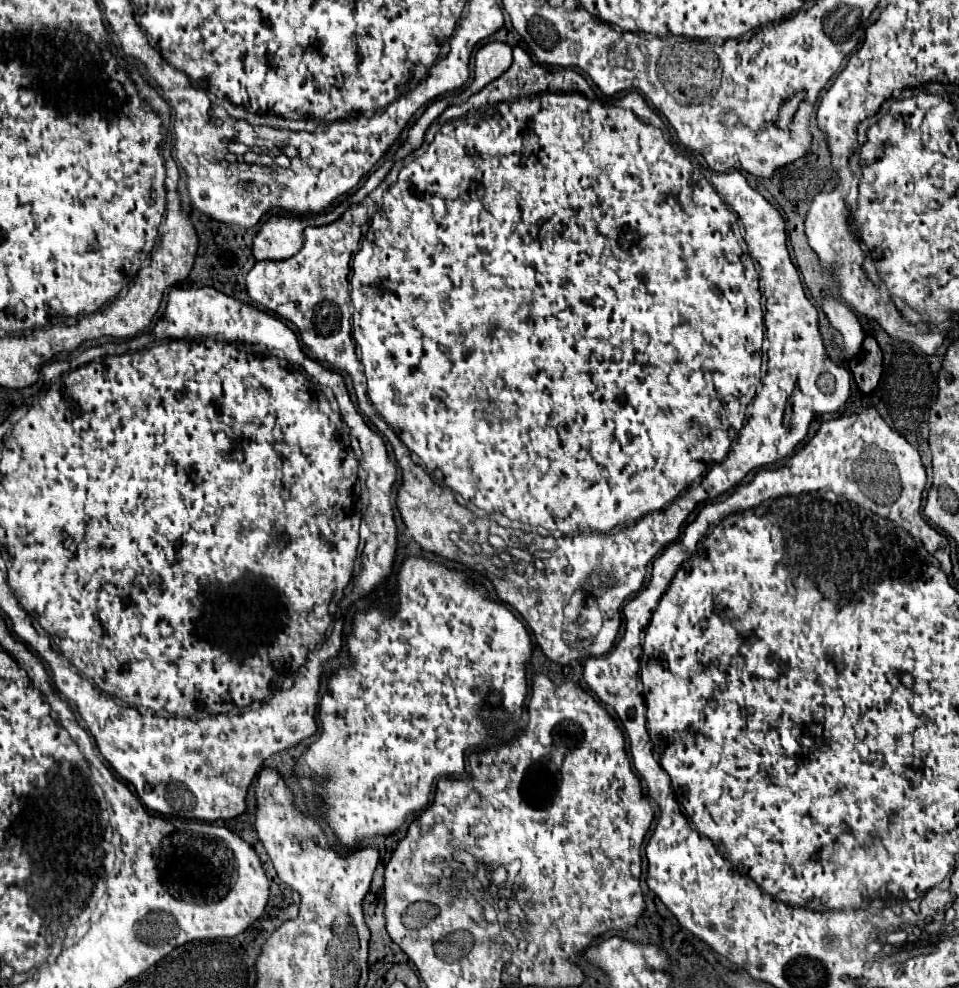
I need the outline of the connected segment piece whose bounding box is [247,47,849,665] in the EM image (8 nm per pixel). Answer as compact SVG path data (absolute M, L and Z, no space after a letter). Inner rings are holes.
M515 47L515 49L513 49L513 63L511 63L511 67L509 67L501 77L497 77L495 81L491 81L487 87L483 87L483 89L481 89L477 95L473 95L469 101L465 101L465 103L461 103L461 105L453 105L453 107L449 107L445 113L441 113L441 117L459 117L459 121L443 123L443 125L439 127L439 131L437 131L433 143L429 145L429 149L427 149L423 155L419 155L419 157L415 157L413 161L409 161L407 165L403 165L403 169L401 169L399 175L397 175L397 183L387 189L383 201L379 203L379 209L377 209L375 215L371 217L369 229L367 229L363 241L361 241L361 227L351 221L351 211L345 211L343 217L339 217L339 221L329 223L331 237L329 237L327 225L323 225L323 227L307 227L307 229L305 229L305 243L303 243L303 249L301 249L297 255L293 255L291 259L283 259L283 261L257 261L257 265L255 265L255 267L249 271L249 275L247 275L247 293L249 293L251 301L253 301L257 307L261 307L261 309L265 309L265 311L271 311L273 315L277 315L277 317L281 317L281 319L285 319L285 321L291 321L291 323L299 329L303 343L305 343L309 349L313 349L313 353L317 355L319 361L331 365L333 369L347 371L347 373L353 377L353 385L355 385L355 393L357 393L357 405L359 405L361 413L367 415L367 417L371 419L371 423L389 439L389 443L393 445L393 451L395 451L395 459L397 459L397 463L399 463L399 467L401 467L403 483L401 483L401 487L399 487L399 491L397 491L397 507L399 507L399 511L401 511L401 515L403 515L403 521L405 521L405 525L407 525L411 537L421 545L423 551L433 553L433 555L439 555L439 557L449 559L449 561L463 563L463 565L471 567L473 571L477 571L477 573L481 573L481 575L487 575L487 577L491 579L491 583L495 585L497 595L501 595L499 599L503 599L505 603L509 603L511 607L515 607L515 609L521 613L521 617L523 617L523 619L527 621L527 625L533 629L535 639L537 639L539 647L543 649L543 653L545 653L551 661L555 661L555 663L559 663L559 665L567 665L569 661L579 659L579 657L597 657L597 655L607 653L607 651L613 647L615 635L617 635L619 625L621 625L621 615L619 615L621 603L643 587L643 579L645 579L645 573L647 573L647 563L649 563L657 553L661 553L663 547L667 547L667 541L673 543L673 541L679 537L681 525L687 521L689 513L691 513L699 503L703 503L703 501L707 501L707 499L715 499L715 497L727 493L729 489L737 487L737 485L741 483L741 479L743 479L751 469L757 469L757 467L763 467L763 465L769 465L769 463L775 463L775 461L779 461L779 459L785 459L785 457L793 455L797 443L805 441L805 437L807 437L807 427L809 427L813 415L833 413L833 411L837 411L841 405L845 405L845 401L849 399L849 373L847 373L845 367L837 365L835 361L829 361L829 355L827 355L827 351L825 351L823 337L821 337L821 331L819 331L819 313L817 313L817 309L813 307L813 303L805 297L803 287L801 287L801 281L799 281L799 275L797 275L797 269L795 269L795 265L793 265L791 259L789 259L787 235L785 235L785 221L783 221L781 213L779 213L763 195L759 195L755 189L751 189L749 183L747 183L747 179L745 179L739 171L715 173L715 175L711 175L711 183L713 183L713 185L711 185L711 183L707 183L707 185L697 185L697 183L693 181L693 167L691 167L691 163L689 163L681 153L677 153L669 141L665 141L665 137L663 137L663 133L661 133L661 129L665 129L665 123L661 121L661 117L659 117L655 111L653 111L653 115L649 113L649 111L651 111L649 105L647 105L647 103L643 101L643 97L639 97L637 93L631 93L631 95L627 95L625 99L621 99L621 105L625 107L625 109L623 109L623 107L603 105L603 103L593 101L593 95L587 95L587 93L585 93L587 89L581 91L581 87L589 87L589 85L587 85L587 81L585 81L577 71L573 71L573 69L561 69L561 89L559 89L559 83L557 83L557 79L553 77L553 73L551 73L549 69L545 69L545 67L539 65L539 63L535 63L521 47ZM353 255L355 255L355 261L353 261L353 271L355 271L355 273L353 273L353 279L351 279L353 289L349 291L349 279L347 279L347 275L349 275L349 261L351 261ZM752 257L759 263L761 270L755 269L755 263L753 263ZM353 339L356 341L357 345L361 347L361 361L359 361L357 355L355 355L355 343L353 343ZM823 371L827 371L827 373L831 373L831 375L835 377L835 391L833 391L831 395L821 393L821 391L817 389L817 385L815 385L815 379L817 379ZM787 405L791 405L791 423L789 423L789 427L785 427L785 421L783 421L783 417L785 417L785 407L787 407ZM403 443L407 445L407 449L409 449L411 453L415 453L415 455L421 459L421 463L423 463L425 469L423 469L421 465L417 465L417 463L411 459L411 455L409 455L409 451L405 449ZM705 471L707 471L707 475L699 481L699 485L691 485L691 483L693 483L699 475L703 475ZM431 477L435 477L435 481L439 481L441 485L435 483ZM458 493L463 499L467 499L467 501L471 501L473 505L477 505L479 509L489 511L491 514L487 513L487 515L496 520L496 522L503 527L511 527L525 532L531 532L534 530L533 527L535 527L535 525L541 525L541 527L545 527L545 529L549 529L549 531L559 529L559 531L565 533L565 535L567 535L567 533L575 533L575 531L589 531L589 529L594 532L579 533L579 535L575 535L575 537L561 537L561 567L547 567L547 583L523 583L523 581L513 583L513 581L505 581L505 573L499 571L499 569L491 563L489 555L485 555L483 549L481 549L481 543L487 543L487 519L479 519L479 517L475 517L469 509L465 509L465 507L461 507L459 503L455 503L455 494ZM647 513L649 513L649 523L641 519L639 529L637 529L637 523L633 523L631 527L623 527L623 529L619 529L619 531L615 531L615 533L596 533L596 531L611 531L611 529L617 527L617 525L625 525L625 523L637 521L639 517L643 517L643 515L647 515ZM501 515L509 520L515 519L515 521L501 521ZM449 533L457 533L457 535L463 533L463 539L469 541L469 545L473 547L475 553L463 553L461 549L457 549L457 547L451 543ZM571 597L575 597L575 599L573 599L573 611L579 613L579 623L573 623L573 625L571 625L571 623L565 623L565 613L563 613L565 605L571 603Z

